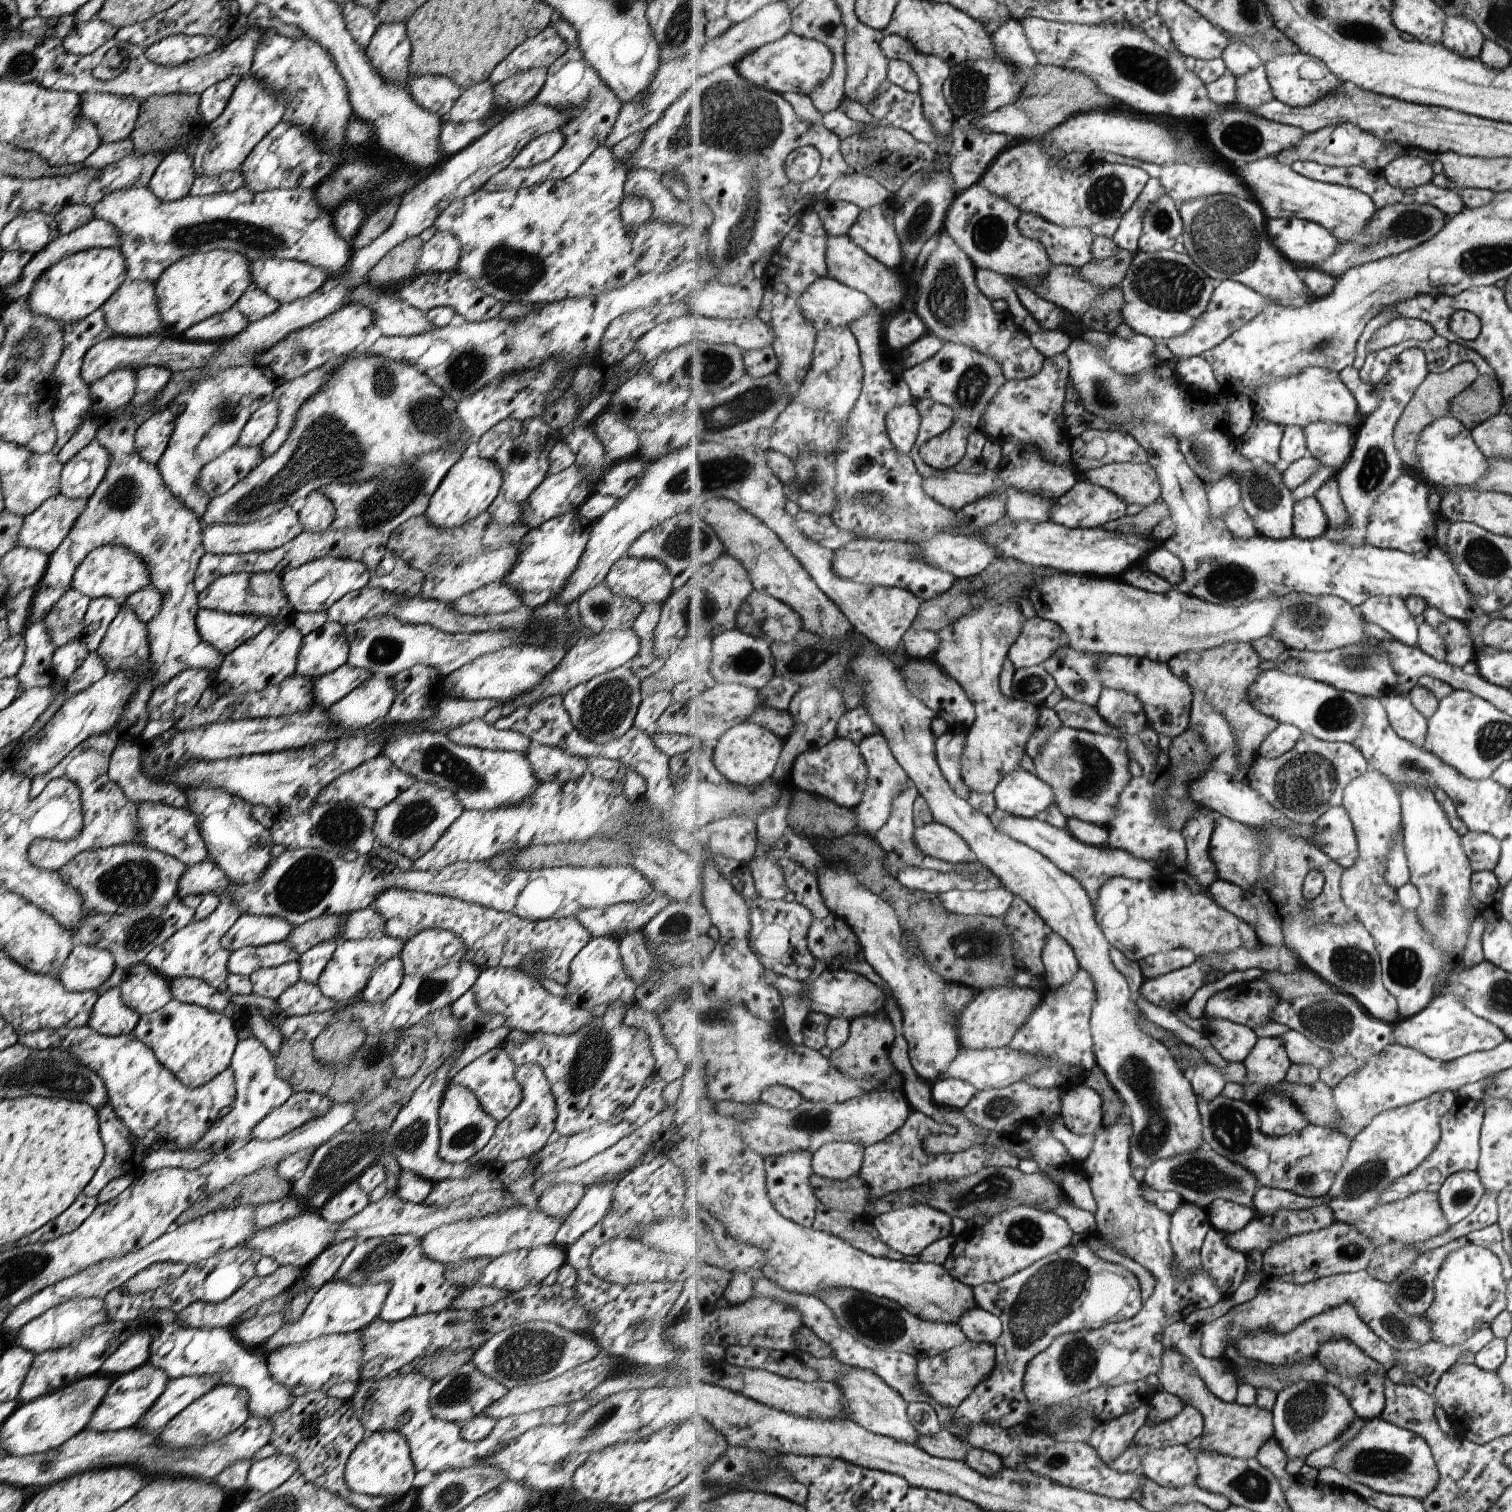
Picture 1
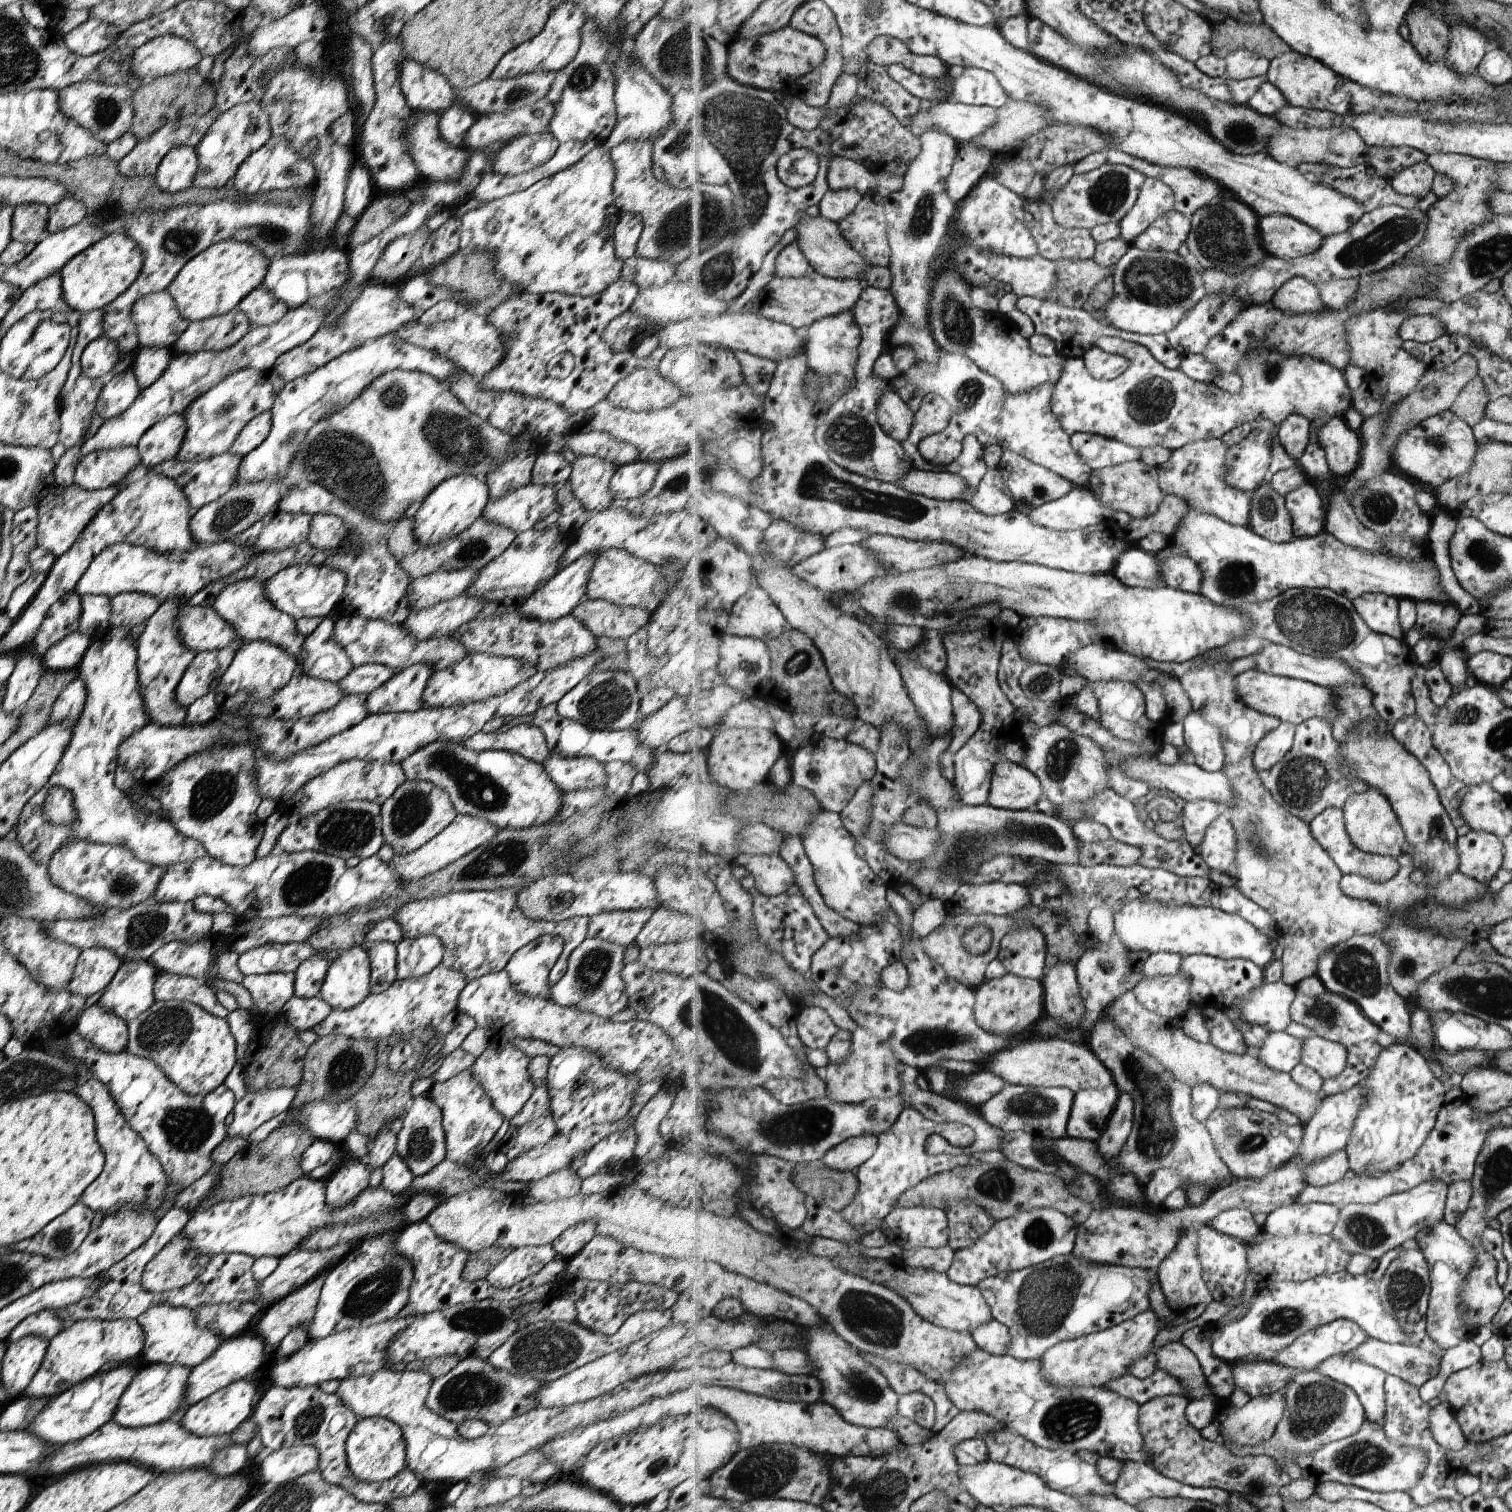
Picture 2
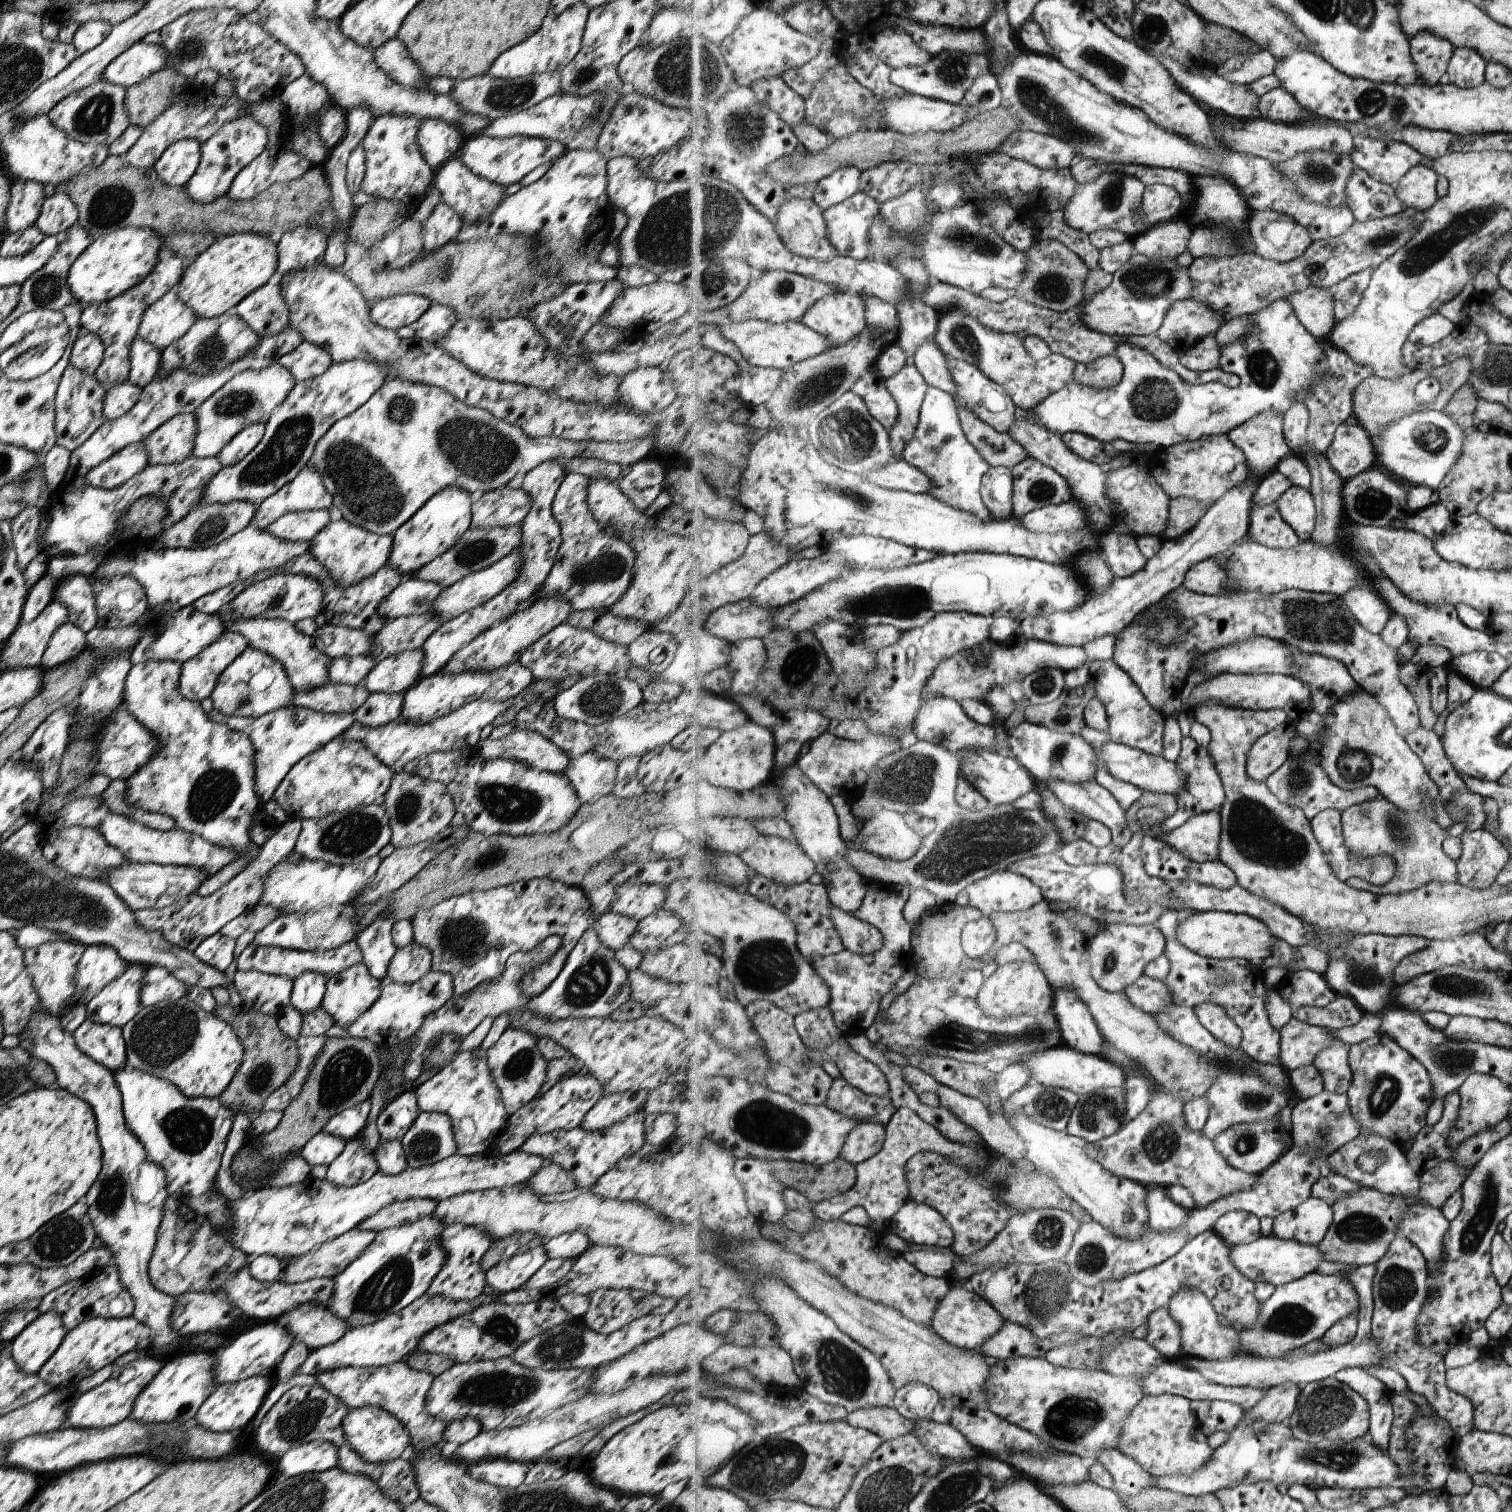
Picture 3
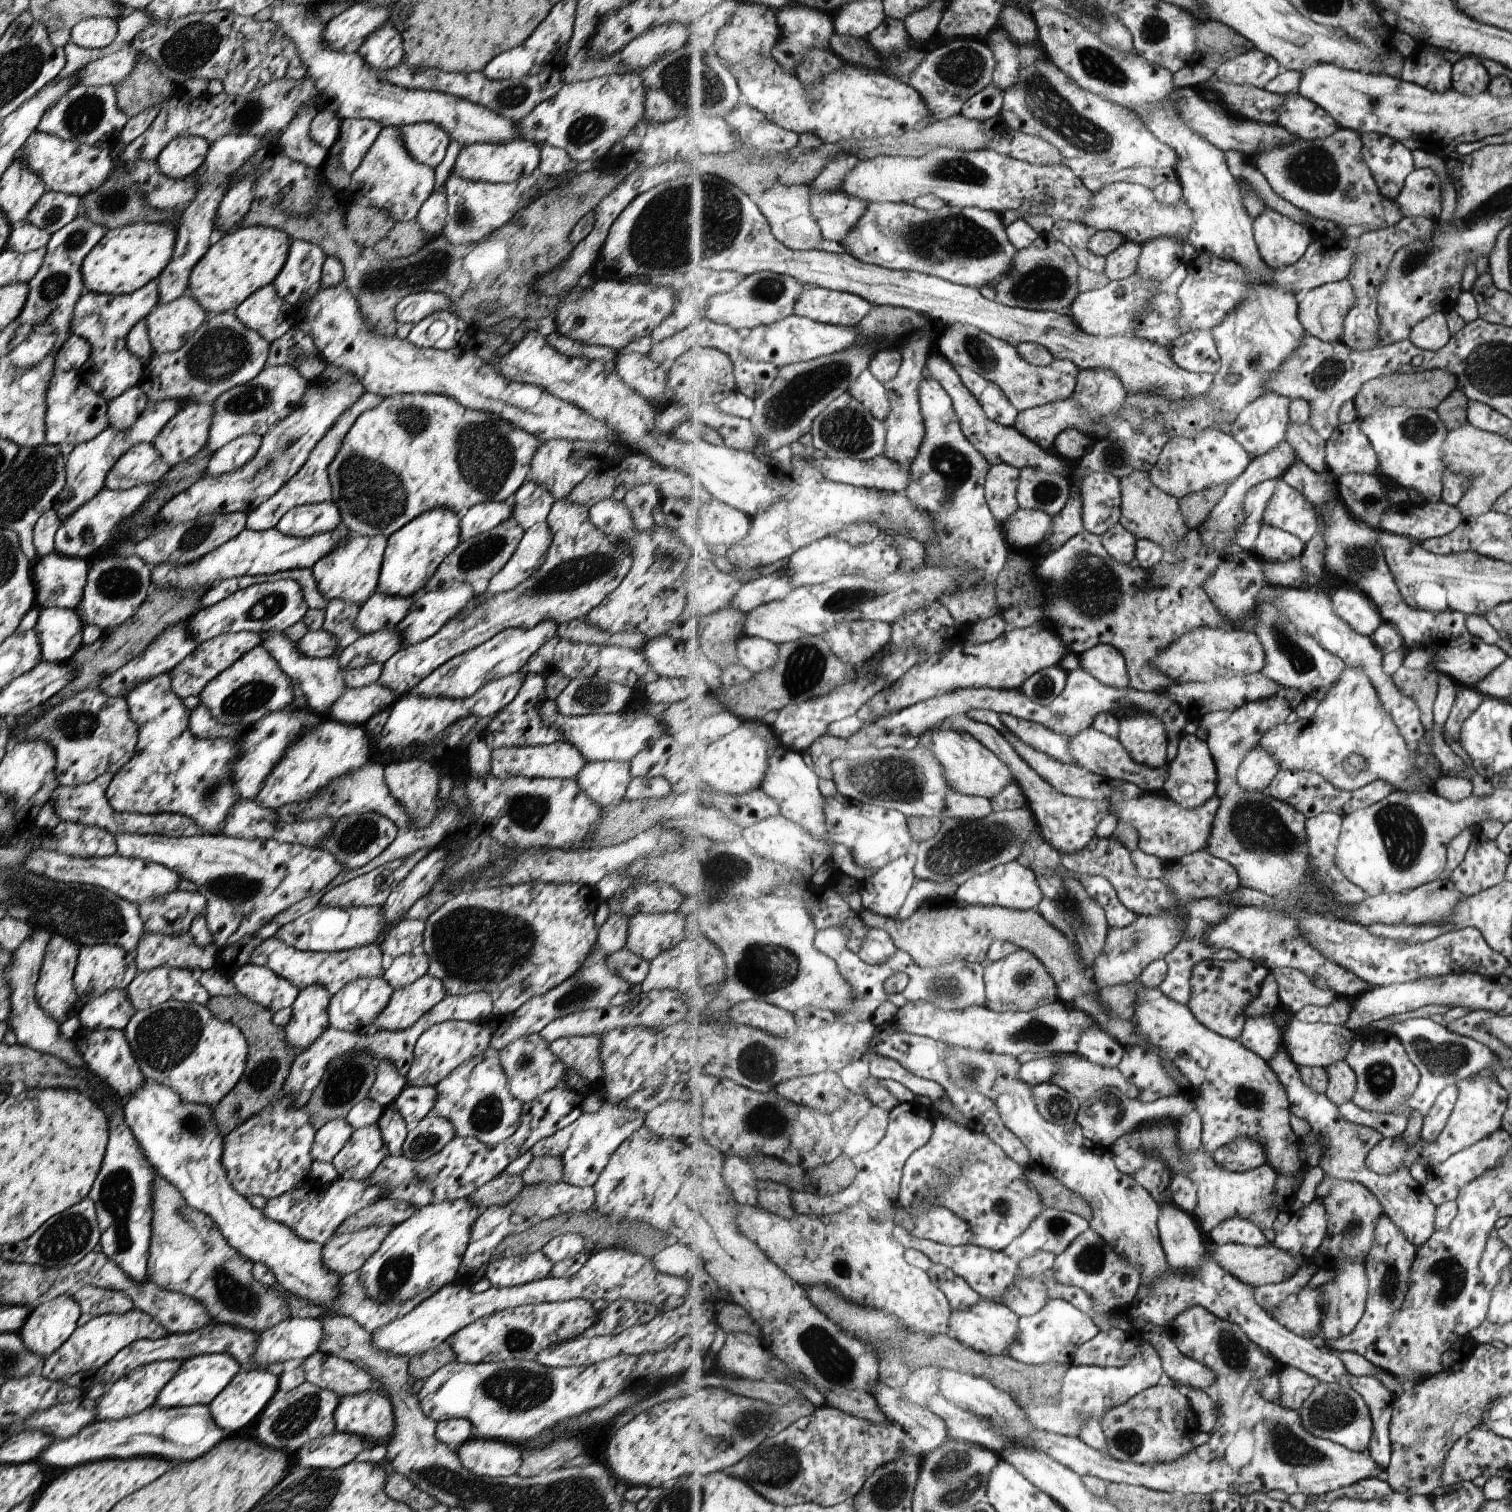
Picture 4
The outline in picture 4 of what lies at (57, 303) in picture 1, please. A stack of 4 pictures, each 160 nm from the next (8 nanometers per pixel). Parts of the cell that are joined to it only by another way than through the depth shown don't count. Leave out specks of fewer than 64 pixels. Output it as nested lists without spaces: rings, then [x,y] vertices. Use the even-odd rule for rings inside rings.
[[[167,220],[139,221],[107,230],[82,260],[80,271],[84,291],[126,295],[145,286],[155,280],[171,260],[175,239],[176,230]]]

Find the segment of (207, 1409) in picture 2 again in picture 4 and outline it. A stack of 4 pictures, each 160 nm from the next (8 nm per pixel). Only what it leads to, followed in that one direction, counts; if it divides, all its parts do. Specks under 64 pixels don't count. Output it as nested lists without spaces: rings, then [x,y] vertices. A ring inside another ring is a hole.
[[[267,1369],[241,1371],[227,1383],[227,1386],[208,1404],[214,1423],[232,1435],[235,1430],[243,1428],[249,1422],[255,1422],[265,1405],[273,1398],[278,1385],[278,1377]]]

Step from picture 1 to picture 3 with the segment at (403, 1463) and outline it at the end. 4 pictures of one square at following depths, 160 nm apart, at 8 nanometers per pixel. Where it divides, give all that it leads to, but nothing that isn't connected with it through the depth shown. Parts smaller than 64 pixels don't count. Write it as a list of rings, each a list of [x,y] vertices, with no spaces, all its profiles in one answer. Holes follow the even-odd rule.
[[[363,1405],[359,1408],[348,1409],[341,1419],[341,1430],[351,1450],[368,1463],[382,1463],[396,1459],[410,1444],[404,1426],[381,1407]]]

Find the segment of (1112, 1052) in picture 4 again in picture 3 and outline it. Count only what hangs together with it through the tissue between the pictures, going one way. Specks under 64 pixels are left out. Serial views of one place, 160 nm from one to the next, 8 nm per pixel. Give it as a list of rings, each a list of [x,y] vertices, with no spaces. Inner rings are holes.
[[[1056,988],[1052,1012],[1058,1018],[1064,1044],[1079,1052],[1105,1058],[1111,1045],[1077,993]]]

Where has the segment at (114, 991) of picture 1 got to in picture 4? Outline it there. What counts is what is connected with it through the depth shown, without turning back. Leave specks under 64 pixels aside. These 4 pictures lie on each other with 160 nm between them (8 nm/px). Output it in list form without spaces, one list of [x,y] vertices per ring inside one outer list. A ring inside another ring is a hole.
[[[80,1028],[71,1038],[76,1052],[81,1055],[85,1068],[105,1082],[119,1098],[131,1097],[144,1083],[134,1054],[127,1044],[123,1031],[119,1029],[97,1029],[87,1031]]]

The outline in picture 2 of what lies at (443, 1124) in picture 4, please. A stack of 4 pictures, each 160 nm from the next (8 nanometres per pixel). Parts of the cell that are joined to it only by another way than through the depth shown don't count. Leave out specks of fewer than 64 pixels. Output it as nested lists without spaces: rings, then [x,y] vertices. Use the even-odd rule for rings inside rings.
[[[423,1093],[412,1098],[401,1120],[401,1128],[396,1134],[396,1150],[412,1176],[419,1176],[431,1170],[438,1162],[444,1159],[445,1143],[441,1124],[441,1111],[431,1100],[428,1094]]]

